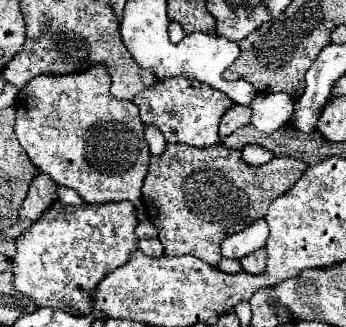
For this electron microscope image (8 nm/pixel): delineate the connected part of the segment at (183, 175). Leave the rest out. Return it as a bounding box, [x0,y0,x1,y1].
[143,143,307,267]

